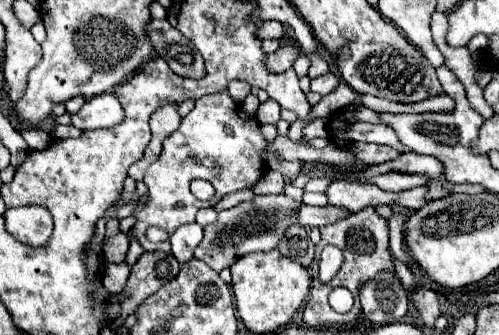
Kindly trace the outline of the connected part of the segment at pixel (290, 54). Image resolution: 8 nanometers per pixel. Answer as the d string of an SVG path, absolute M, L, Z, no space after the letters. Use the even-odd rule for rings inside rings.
M286 45L286 47L280 47L278 51L266 55L264 67L266 67L268 71L288 71L288 69L292 67L292 63L294 63L296 57L298 57L296 47Z

